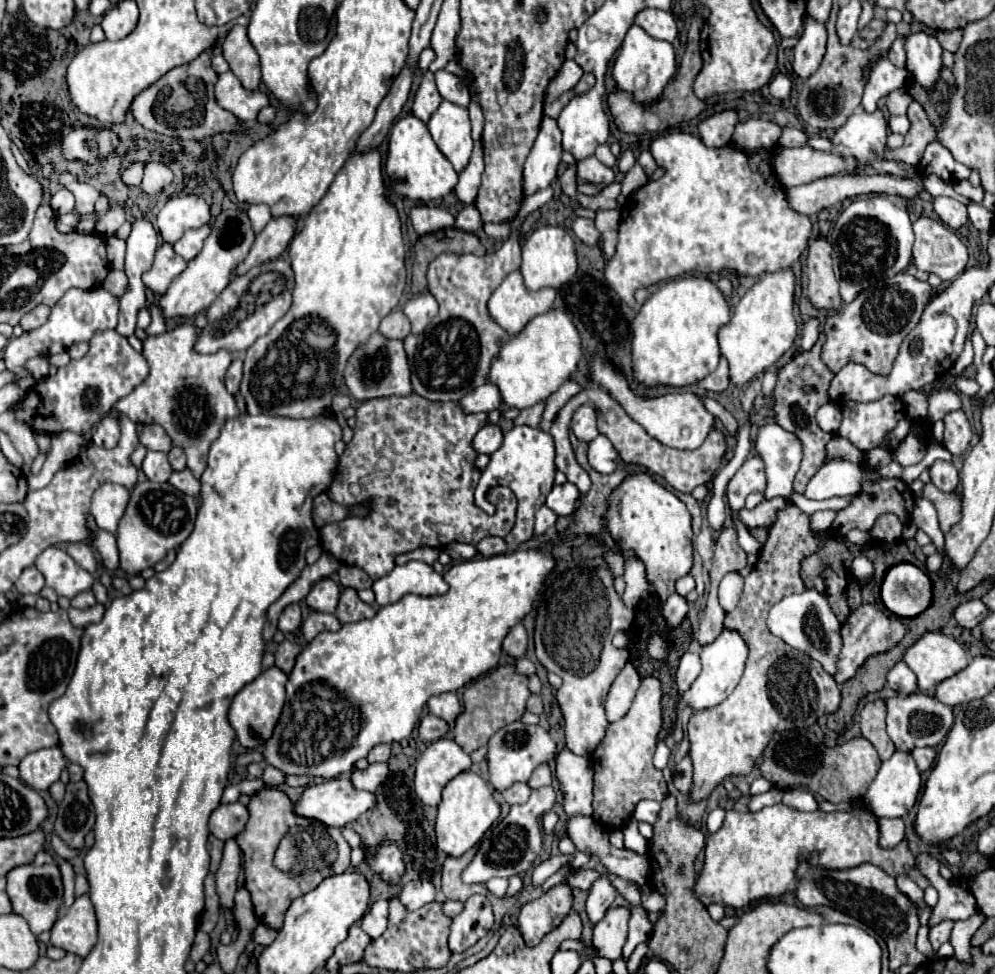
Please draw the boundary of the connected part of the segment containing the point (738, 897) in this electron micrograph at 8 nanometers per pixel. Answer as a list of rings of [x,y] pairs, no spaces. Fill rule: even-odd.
[[[777,803],[757,813],[727,811],[721,829],[707,837],[705,867],[697,879],[695,895],[705,905],[725,903],[733,909],[747,907],[751,901],[763,897],[779,897],[795,889],[795,869],[803,857],[815,859],[813,863],[827,869],[873,863],[893,877],[909,873],[915,867],[907,839],[891,849],[879,845],[879,821],[865,805],[851,807],[849,811],[803,813]]]

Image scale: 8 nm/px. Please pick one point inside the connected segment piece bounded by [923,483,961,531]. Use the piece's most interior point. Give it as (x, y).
(948, 505)

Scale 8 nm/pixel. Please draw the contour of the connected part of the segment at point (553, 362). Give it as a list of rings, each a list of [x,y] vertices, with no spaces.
[[[551,309],[533,317],[521,333],[513,335],[507,345],[503,345],[499,357],[491,363],[489,381],[499,387],[501,399],[507,407],[527,409],[555,393],[575,371],[579,359],[581,339],[573,321],[567,313]]]

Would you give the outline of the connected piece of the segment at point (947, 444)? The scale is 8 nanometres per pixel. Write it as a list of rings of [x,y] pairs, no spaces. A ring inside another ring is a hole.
[[[963,409],[951,411],[949,415],[945,415],[943,421],[945,421],[943,447],[947,451],[951,451],[953,455],[963,453],[971,441],[971,425],[969,425]]]

